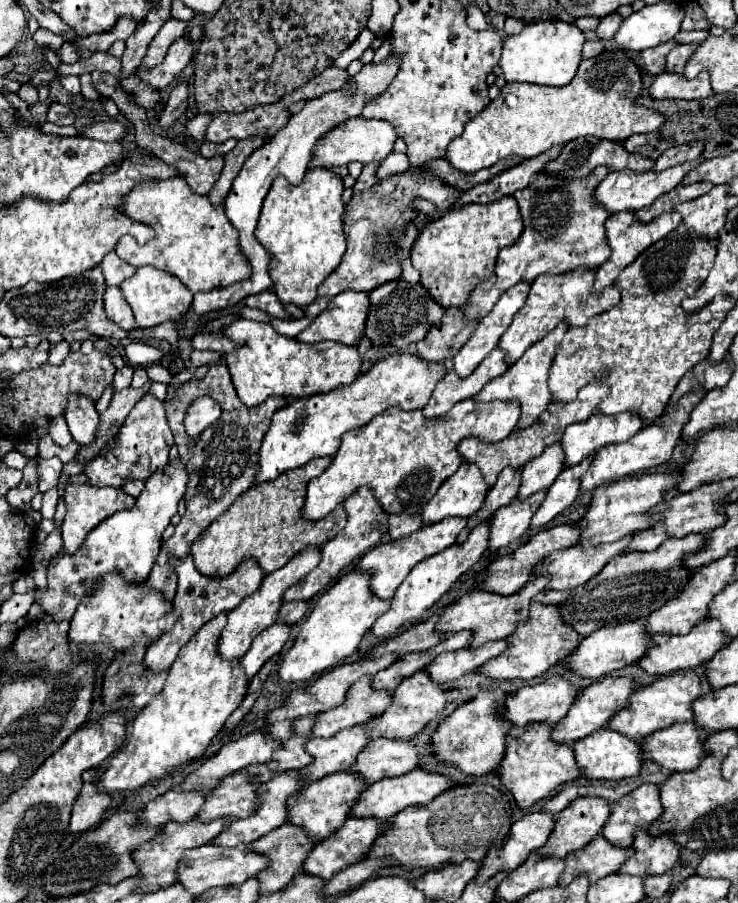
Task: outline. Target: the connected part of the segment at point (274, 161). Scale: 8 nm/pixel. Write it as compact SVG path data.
M388 56L386 60L382 60L380 64L366 64L356 76L354 76L354 82L356 82L356 90L358 90L358 96L356 98L344 98L342 90L334 92L334 94L324 94L320 98L314 98L314 100L308 100L304 104L304 108L298 112L298 114L292 114L292 118L288 120L288 124L284 128L280 128L264 146L260 146L258 150L252 152L252 156L244 162L240 174L236 176L234 184L232 184L232 190L228 194L228 198L224 200L224 208L226 208L226 216L228 220L232 222L232 226L238 230L240 234L240 252L248 258L250 266L252 266L252 274L250 278L242 280L242 282L236 282L236 284L230 284L230 286L224 286L224 288L214 288L210 292L198 292L194 296L194 310L196 314L204 316L208 312L214 312L214 310L222 310L222 308L232 308L236 306L242 298L250 296L250 294L260 294L264 290L268 290L268 286L272 284L270 276L268 276L268 264L270 264L270 254L264 250L264 246L256 240L254 236L254 230L256 230L256 224L258 224L258 216L260 216L260 208L262 208L262 202L264 202L264 196L268 192L268 188L272 186L272 180L276 176L284 176L288 178L288 182L300 182L308 170L308 164L312 160L312 154L314 154L314 146L316 142L328 134L330 130L342 126L346 120L354 118L354 116L360 116L360 110L364 106L364 102L370 98L370 96L378 96L386 90L388 82L396 76L398 72L398 66L400 66L400 60L398 56Z

